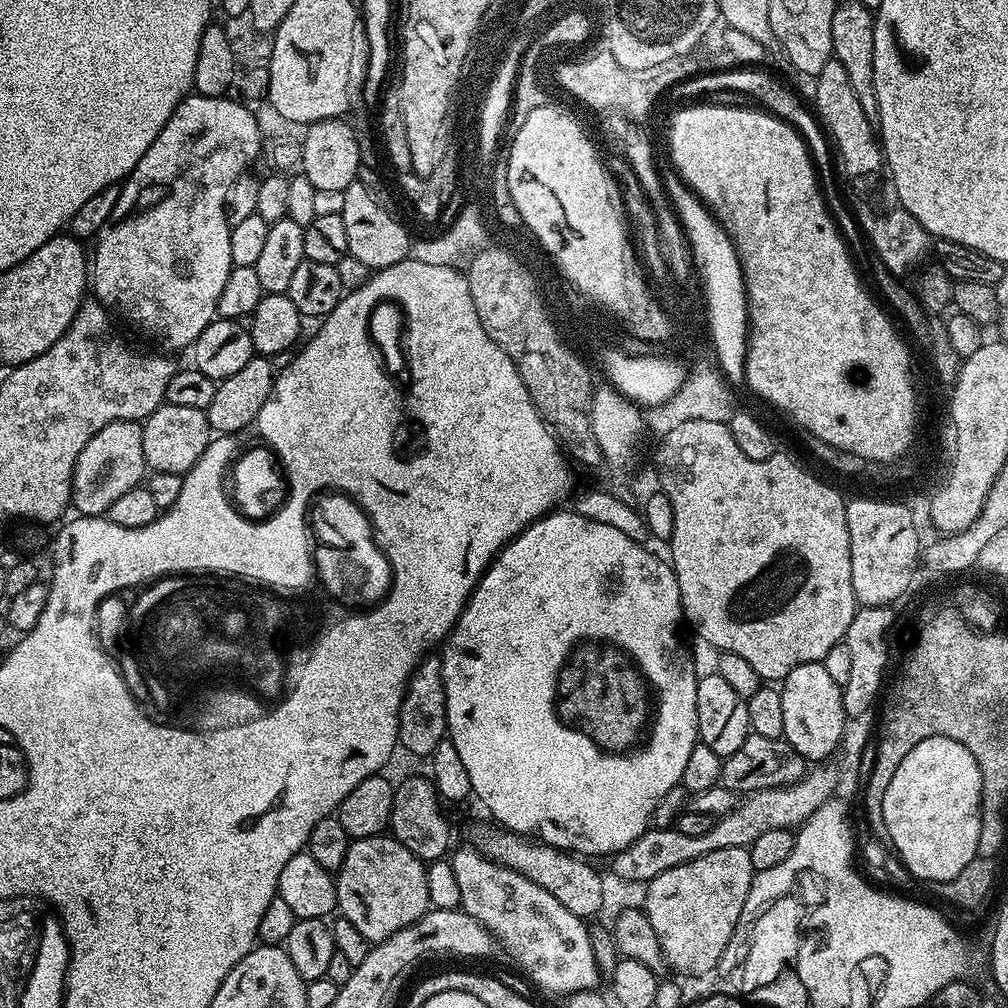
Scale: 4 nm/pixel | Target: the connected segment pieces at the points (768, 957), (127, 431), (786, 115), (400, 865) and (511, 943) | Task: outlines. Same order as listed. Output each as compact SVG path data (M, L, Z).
M789 894L776 899L774 905L770 906L770 910L750 926L748 951L743 955L740 967L734 973L728 977L721 977L717 976L715 971L703 972L700 975L685 975L680 980L684 1005L690 1006L694 1001L720 992L728 995L750 996L754 991L772 984L785 973L785 963L789 960L796 938L802 930L803 916L804 906L801 897Z
M119 420L110 422L110 426L102 426L86 446L82 446L82 454L78 454L78 462L74 466L72 475L72 502L71 507L82 516L104 516L114 506L121 494L126 490L141 487L146 476L146 465L142 454L142 427L135 420Z
M733 68L734 70L713 70L711 72L700 73L696 76L691 76L684 80L679 80L674 83L668 90L668 95L677 104L685 102L692 102L699 98L704 98L706 94L712 94L714 92L720 92L722 90L726 92L738 92L740 94L746 94L756 100L764 107L771 115L776 115L785 123L791 124L800 136L803 137L804 143L808 147L809 156L812 157L813 165L817 168L819 175L824 179L831 176L832 168L830 166L831 160L834 160L832 150L825 134L823 127L819 124L817 117L800 102L799 98L778 79L772 75L762 72L760 68Z
M391 834L352 840L334 879L339 915L354 925L369 942L385 940L398 930L409 928L430 908L425 861L410 854L410 850Z
M474 846L454 852L450 859L462 893L460 908L470 914L470 918L477 920L492 935L493 941L499 947L501 944L524 967L523 975L537 989L545 988L548 992L557 992L561 998L567 998L576 992L593 991L596 983L601 983L601 972L595 964L593 947L590 946L588 924L581 917L570 914L570 910L566 910L566 906L562 906L554 894L542 890L538 882L532 882L530 878L494 862L489 856L483 856Z

